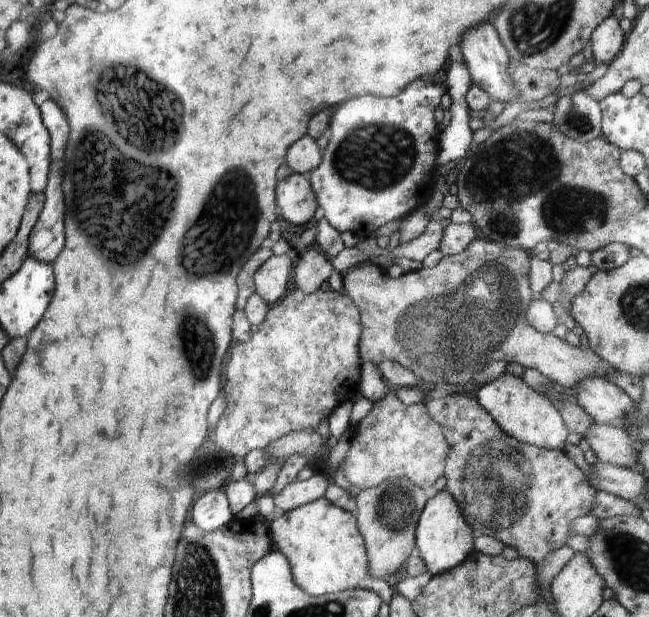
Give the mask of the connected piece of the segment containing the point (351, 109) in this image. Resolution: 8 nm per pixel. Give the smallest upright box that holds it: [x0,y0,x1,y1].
[308,78,447,240]

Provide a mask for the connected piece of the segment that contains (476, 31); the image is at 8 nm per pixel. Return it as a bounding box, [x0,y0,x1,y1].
[459,20,519,105]

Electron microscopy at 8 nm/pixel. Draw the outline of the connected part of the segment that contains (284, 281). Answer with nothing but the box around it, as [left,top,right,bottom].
[254,255,292,306]

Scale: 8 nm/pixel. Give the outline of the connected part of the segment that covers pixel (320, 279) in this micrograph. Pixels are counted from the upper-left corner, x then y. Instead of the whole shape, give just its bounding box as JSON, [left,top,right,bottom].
[294,248,332,294]

